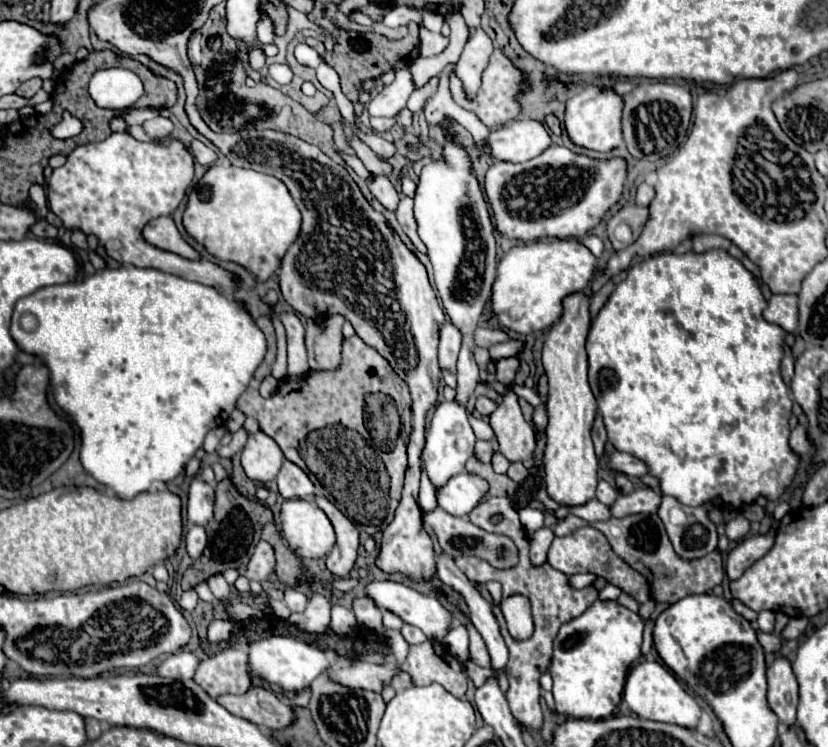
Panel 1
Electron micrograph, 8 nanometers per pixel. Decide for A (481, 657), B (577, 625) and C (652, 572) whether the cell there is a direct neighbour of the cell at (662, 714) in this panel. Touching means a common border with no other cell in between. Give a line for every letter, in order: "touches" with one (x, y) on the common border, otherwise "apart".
A: apart
B: touches (626, 677)
C: apart

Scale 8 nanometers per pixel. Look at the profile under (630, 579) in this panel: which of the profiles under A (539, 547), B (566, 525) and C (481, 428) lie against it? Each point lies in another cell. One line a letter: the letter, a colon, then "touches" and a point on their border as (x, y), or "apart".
A: touches (549, 548)
B: touches (571, 532)
C: apart

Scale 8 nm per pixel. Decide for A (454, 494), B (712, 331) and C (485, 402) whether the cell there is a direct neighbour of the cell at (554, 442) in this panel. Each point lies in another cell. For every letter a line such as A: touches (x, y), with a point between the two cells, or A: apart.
A: apart
B: touches (587, 368)
C: apart

